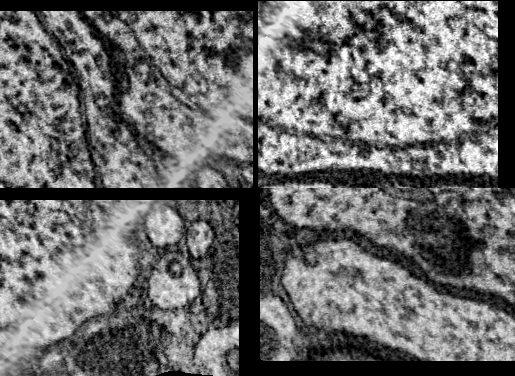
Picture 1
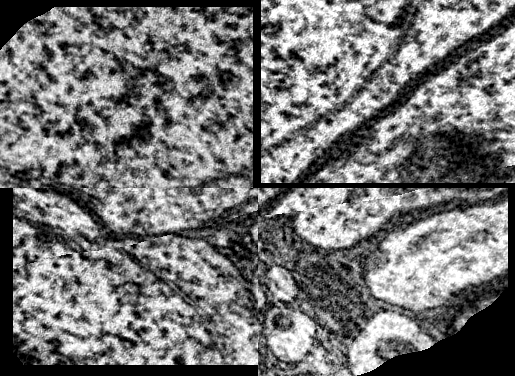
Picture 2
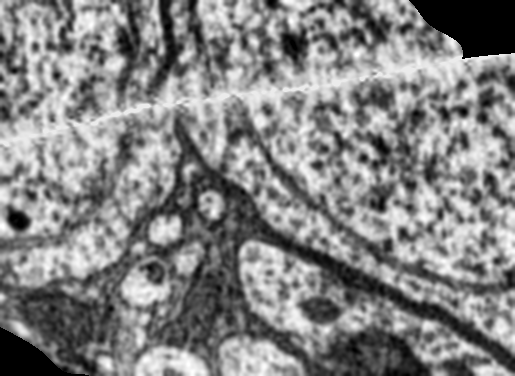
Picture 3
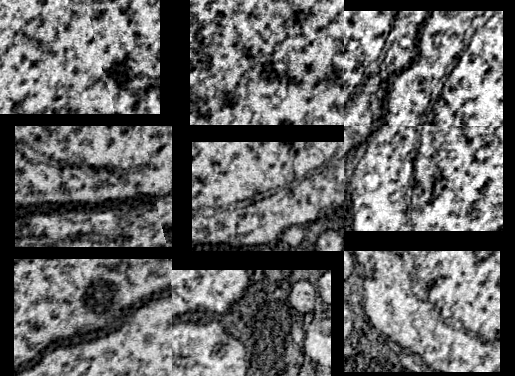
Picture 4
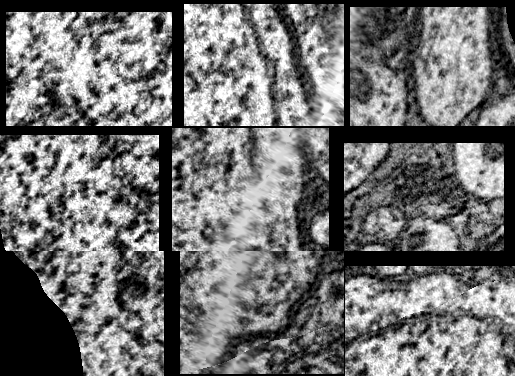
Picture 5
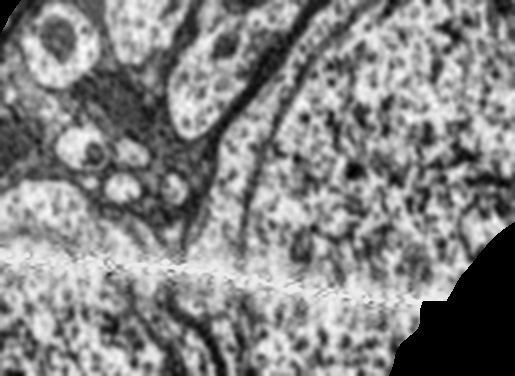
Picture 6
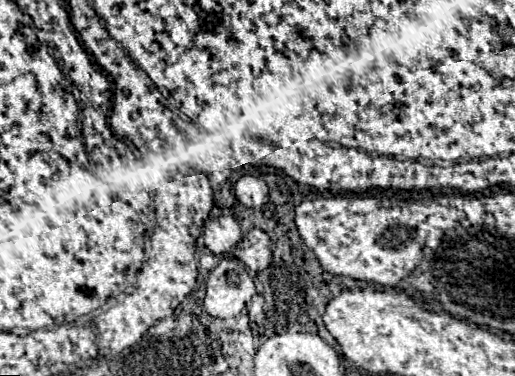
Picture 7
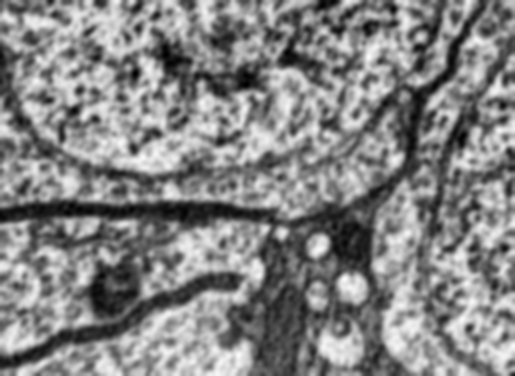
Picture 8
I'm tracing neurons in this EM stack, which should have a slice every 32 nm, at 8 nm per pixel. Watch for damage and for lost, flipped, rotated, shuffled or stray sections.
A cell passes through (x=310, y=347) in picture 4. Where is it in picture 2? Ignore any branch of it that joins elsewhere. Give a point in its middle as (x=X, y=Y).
(x=290, y=333)

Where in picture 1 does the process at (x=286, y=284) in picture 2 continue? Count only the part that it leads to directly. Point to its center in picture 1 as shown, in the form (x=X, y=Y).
(x=200, y=236)

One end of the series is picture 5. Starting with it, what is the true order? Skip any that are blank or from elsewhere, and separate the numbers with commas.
5, 7, 3, 6, 2, 1, 8, 4

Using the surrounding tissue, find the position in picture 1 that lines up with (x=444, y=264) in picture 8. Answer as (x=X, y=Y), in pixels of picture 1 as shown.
(x=65, y=211)

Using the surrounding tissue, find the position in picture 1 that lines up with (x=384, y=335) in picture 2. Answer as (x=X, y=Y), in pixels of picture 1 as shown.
(x=264, y=319)

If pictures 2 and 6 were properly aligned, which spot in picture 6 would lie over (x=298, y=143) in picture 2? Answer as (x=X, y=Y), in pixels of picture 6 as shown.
(x=275, y=108)

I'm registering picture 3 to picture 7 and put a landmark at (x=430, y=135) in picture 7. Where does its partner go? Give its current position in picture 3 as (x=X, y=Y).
(x=395, y=233)

